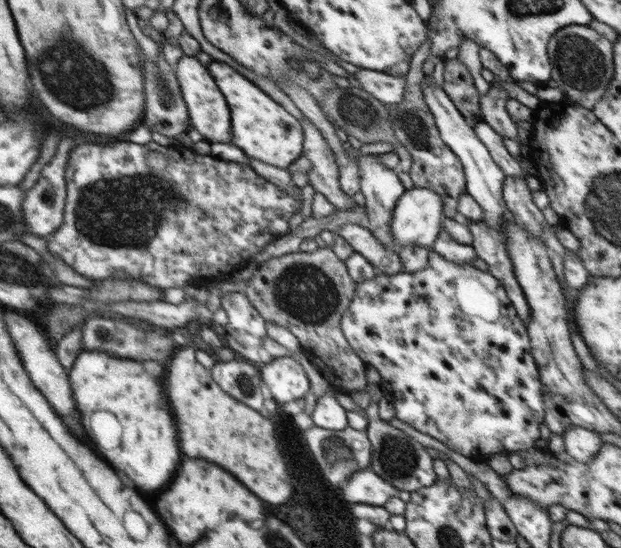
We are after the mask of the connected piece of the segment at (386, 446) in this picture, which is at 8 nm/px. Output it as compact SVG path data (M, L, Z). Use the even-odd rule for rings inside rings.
M367 365L367 388L366 391L371 394L372 402L365 408L368 415L368 426L365 430L371 442L371 466L374 472L378 472L378 476L382 476L384 480L388 480L394 488L399 491L413 493L419 488L424 488L434 484L437 481L437 475L434 472L432 463L433 459L428 455L425 447L414 438L410 437L393 427L392 423L388 423L379 417L379 400L387 397L382 386L383 378L381 374L372 365Z

